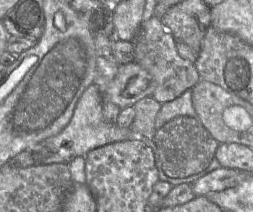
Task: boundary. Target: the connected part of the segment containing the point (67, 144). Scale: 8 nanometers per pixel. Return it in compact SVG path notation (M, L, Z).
M93 83L87 87L78 100L74 113L68 125L57 135L47 138L28 149L34 153L36 163L41 163L41 159L58 153L62 148L70 151L72 157L85 156L90 150L102 147L109 143L133 139L134 134L130 128L119 128L116 124L109 124L104 121L102 114L102 104L104 100L103 92Z

